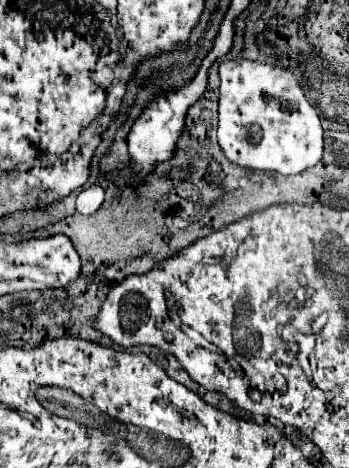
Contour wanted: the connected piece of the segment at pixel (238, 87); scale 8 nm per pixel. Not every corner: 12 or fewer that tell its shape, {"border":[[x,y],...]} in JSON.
{"border":[[219,64],[217,138],[247,168],[323,158],[317,110],[289,70]]}

